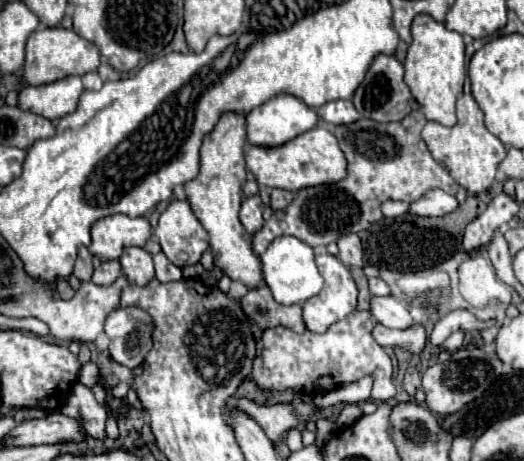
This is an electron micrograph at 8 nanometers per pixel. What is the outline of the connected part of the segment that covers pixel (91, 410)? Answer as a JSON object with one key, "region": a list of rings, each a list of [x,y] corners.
{"region":[[[74,383],[66,405],[60,409],[64,415],[72,419],[80,419],[86,433],[94,439],[104,439],[104,423],[106,423],[106,409],[94,399],[92,391],[82,383]]]}

